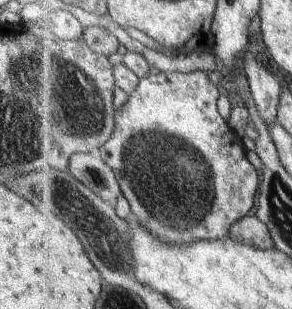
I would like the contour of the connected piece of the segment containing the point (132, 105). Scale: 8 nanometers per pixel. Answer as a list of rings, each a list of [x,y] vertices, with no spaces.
[[[195,71],[193,73],[183,74],[183,72],[156,72],[145,76],[140,80],[139,87],[128,96],[127,102],[116,109],[116,128],[112,138],[102,147],[97,149],[103,161],[116,172],[116,178],[120,182],[122,194],[127,196],[131,208],[133,208],[132,217],[136,217],[151,234],[159,236],[161,242],[169,242],[169,244],[191,244],[197,240],[218,240],[219,238],[227,238],[230,236],[230,230],[238,221],[245,216],[251,215],[251,210],[255,210],[255,198],[258,198],[259,192],[259,174],[255,170],[255,166],[249,162],[246,148],[243,148],[241,137],[236,131],[225,122],[225,118],[219,114],[217,110],[217,98],[220,94],[225,93],[222,86],[215,86],[209,78],[208,72]]]

